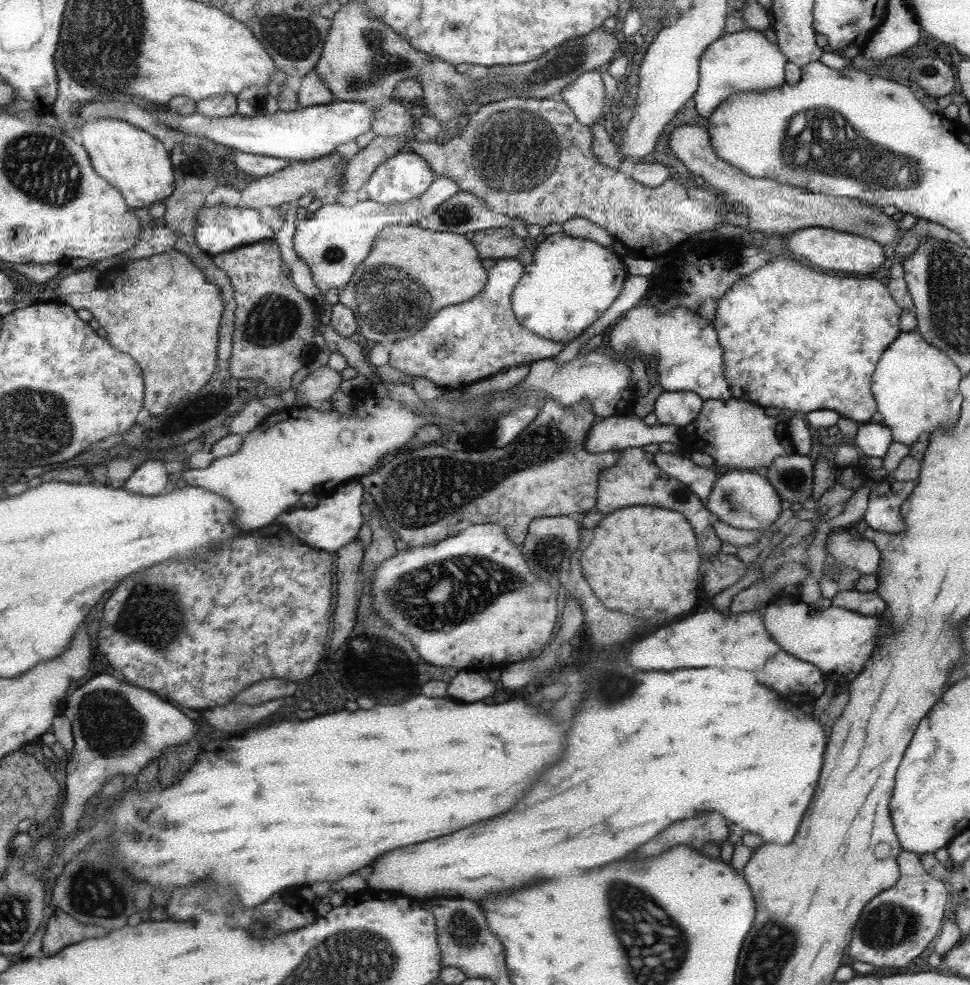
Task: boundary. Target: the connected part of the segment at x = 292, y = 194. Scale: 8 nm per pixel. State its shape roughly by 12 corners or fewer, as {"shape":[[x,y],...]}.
{"shape":[[335,153],[290,162],[246,184],[234,207],[295,203],[342,192]]}

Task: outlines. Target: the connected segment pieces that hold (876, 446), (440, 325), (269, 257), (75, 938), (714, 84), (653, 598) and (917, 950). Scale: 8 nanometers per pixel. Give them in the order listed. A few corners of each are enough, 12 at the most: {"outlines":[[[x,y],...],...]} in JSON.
{"outlines":[[[881,422],[858,425],[852,440],[865,456],[882,458],[893,435]],[[497,259],[477,297],[388,344],[389,366],[461,390],[561,352],[511,300]],[[273,237],[212,255],[236,302],[228,373],[285,394],[313,304]],[[67,911],[47,920],[42,952],[55,956],[65,948],[107,936],[109,930],[81,924]],[[745,26],[707,46],[695,114],[783,85],[788,60]],[[684,515],[599,520],[583,578],[611,610],[665,622],[697,600]],[[915,853],[862,909],[849,956],[903,968],[940,932],[945,884]]]}

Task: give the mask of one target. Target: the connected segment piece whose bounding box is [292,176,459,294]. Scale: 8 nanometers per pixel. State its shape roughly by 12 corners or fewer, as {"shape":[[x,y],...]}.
{"shape":[[445,177],[402,203],[324,204],[292,249],[320,294],[345,289],[389,225],[459,191]]}

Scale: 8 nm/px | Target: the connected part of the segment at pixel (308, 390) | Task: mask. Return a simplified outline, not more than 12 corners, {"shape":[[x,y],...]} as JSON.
{"shape":[[327,365],[299,383],[307,405],[323,402],[342,376]]}

